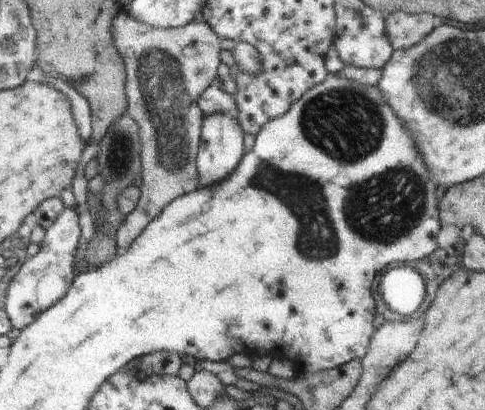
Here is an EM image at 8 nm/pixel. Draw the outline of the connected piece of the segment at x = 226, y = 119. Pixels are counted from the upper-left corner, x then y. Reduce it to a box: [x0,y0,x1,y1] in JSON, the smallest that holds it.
[198,112,247,187]

